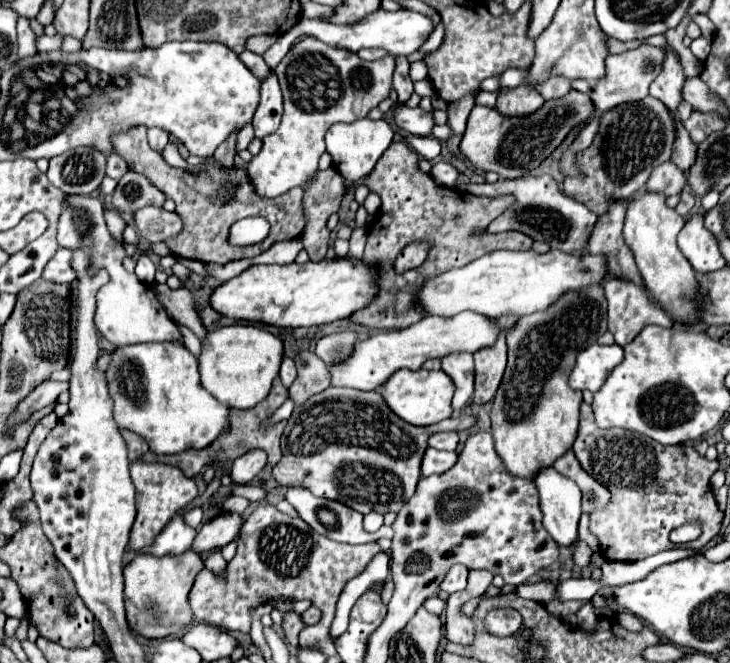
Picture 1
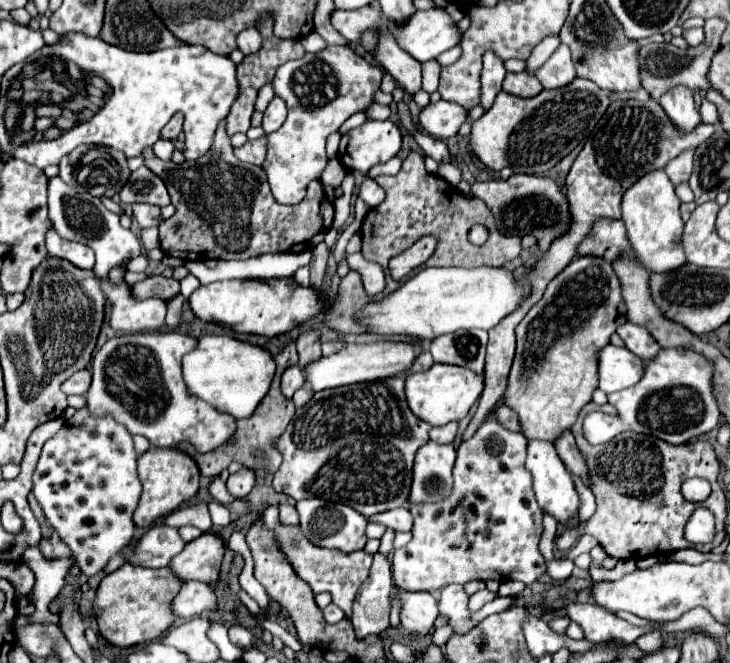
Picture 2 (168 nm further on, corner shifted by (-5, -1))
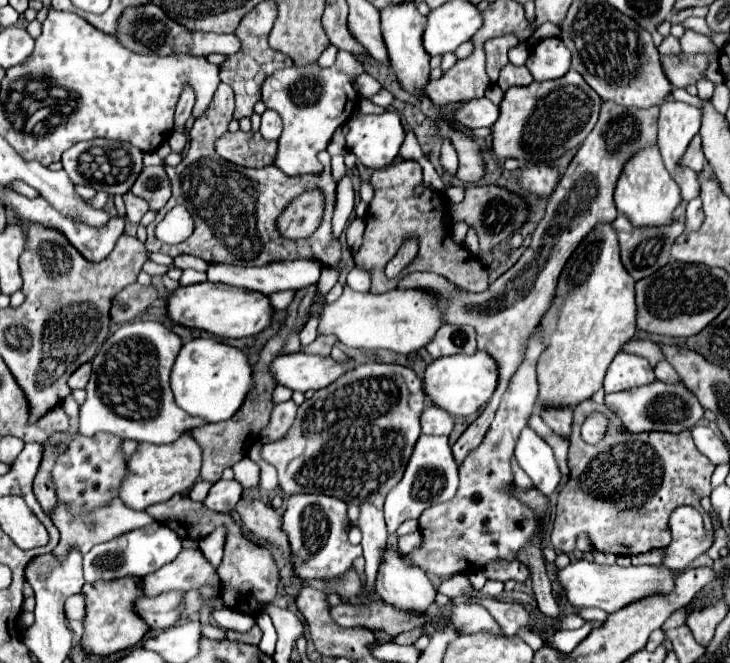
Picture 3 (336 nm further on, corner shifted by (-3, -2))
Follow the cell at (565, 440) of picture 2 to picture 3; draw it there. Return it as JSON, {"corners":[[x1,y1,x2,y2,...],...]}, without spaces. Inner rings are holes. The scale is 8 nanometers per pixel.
{"corners":[[541,408,539,416,543,422,553,428,555,434,569,438,571,434,571,420,573,420,573,410,571,408]]}

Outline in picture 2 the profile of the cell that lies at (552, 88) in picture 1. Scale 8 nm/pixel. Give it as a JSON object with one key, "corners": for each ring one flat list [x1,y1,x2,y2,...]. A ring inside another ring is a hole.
{"corners":[[559,45,549,61,535,73,535,77,541,81,543,89,559,89,571,83,577,75,569,49,565,45]]}

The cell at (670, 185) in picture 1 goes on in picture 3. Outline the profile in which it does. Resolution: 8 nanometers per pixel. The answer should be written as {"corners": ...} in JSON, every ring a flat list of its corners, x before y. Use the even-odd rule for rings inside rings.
{"corners":[[695,136,683,156,683,166,697,170,705,168,705,156,703,156,703,148,701,148,701,136]]}

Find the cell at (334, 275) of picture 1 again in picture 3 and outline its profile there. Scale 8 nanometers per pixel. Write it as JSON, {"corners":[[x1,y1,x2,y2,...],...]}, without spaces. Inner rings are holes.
{"corners":[[213,282,179,286,167,298,167,314,175,324,181,324,185,328,205,330,221,338,245,338,259,334,271,324,271,312,273,308,269,306,265,294,249,292,227,284,213,284]]}

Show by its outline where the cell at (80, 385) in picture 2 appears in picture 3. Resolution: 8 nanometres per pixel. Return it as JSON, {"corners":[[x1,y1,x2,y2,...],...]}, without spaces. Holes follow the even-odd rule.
{"corners":[[81,364,69,378,69,388,71,390,77,390,77,388,85,388,87,382,89,382,89,376,91,376,91,364]]}

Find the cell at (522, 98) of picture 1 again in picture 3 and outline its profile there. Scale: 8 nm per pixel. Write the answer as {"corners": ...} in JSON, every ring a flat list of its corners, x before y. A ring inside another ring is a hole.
{"corners":[[507,64,497,80,501,90,507,90,511,86,529,86,531,82,533,82,531,72,525,66,513,66,513,64]]}

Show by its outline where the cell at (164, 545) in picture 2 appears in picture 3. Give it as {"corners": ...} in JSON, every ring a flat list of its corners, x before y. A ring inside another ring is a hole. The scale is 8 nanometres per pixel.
{"corners":[[149,524,145,528,137,528,133,532,127,532,125,536,117,536,109,542,93,546,85,558,83,558,83,570,85,570,85,580,87,582,97,582,97,580,117,580,125,576,133,578,143,578,151,574,153,570,159,570,165,562,171,562,177,558,177,554,183,550,181,538,165,528,165,524]]}

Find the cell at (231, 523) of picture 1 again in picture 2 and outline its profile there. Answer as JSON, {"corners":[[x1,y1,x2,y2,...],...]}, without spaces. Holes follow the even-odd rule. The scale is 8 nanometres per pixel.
{"corners":[[207,531,195,541,187,543,187,547,169,563,169,567,183,581,195,579,213,583,219,579,223,553,225,553,225,539,215,531]]}

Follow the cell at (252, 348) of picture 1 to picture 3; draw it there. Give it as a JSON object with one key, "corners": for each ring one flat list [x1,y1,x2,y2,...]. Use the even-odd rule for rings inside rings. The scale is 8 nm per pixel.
{"corners":[[195,338,187,342,171,370,171,390,179,408,205,422,229,420,243,404,251,386,251,366,245,354,233,346,221,344,213,338]]}

